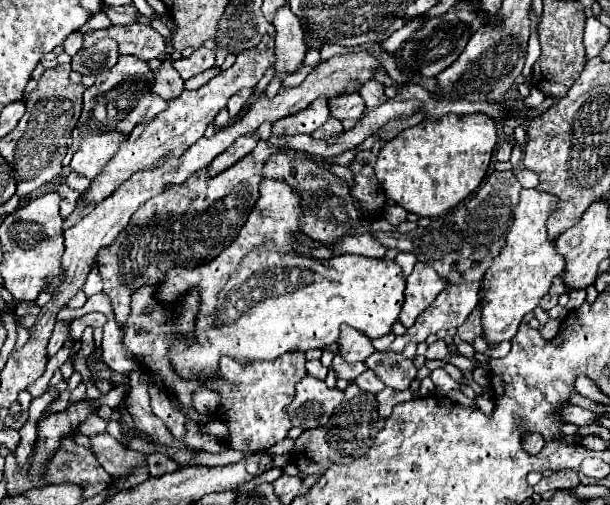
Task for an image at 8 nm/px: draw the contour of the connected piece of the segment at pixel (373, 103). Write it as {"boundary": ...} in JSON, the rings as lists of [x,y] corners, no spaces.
{"boundary":[[[370,80],[370,82],[364,82],[360,86],[360,96],[364,98],[366,102],[366,108],[376,108],[380,104],[386,102],[386,96],[384,96],[384,86],[376,80]]]}

